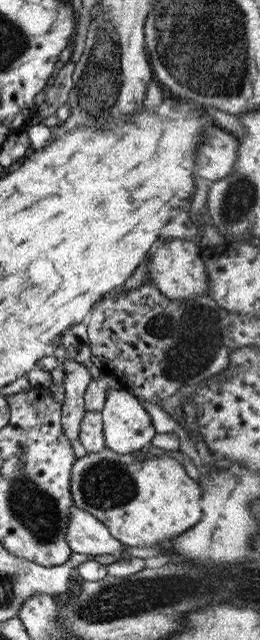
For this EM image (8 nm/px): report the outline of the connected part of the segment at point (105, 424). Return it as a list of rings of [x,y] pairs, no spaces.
[[[109,388],[100,415],[104,446],[117,454],[138,451],[156,434],[147,410],[127,391]]]

